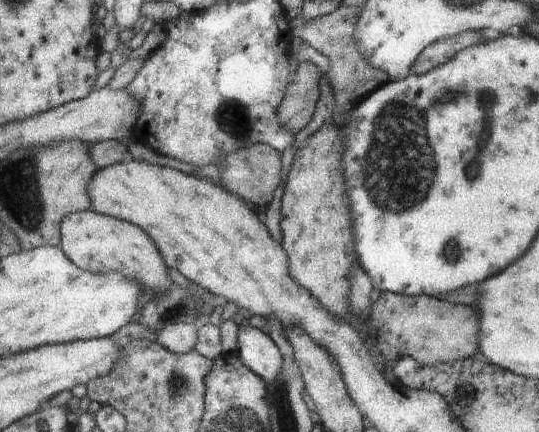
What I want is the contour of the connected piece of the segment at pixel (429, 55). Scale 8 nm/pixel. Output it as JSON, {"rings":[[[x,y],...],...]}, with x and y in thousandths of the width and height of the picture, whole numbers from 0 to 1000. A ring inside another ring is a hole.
{"rings":[[[859,72],[846,81],[837,81],[805,97],[792,106],[766,146],[766,162],[772,162],[777,174],[794,169],[807,153],[822,153],[833,134],[848,130],[848,120],[859,120],[870,106],[896,102],[900,88],[889,72]]]}

